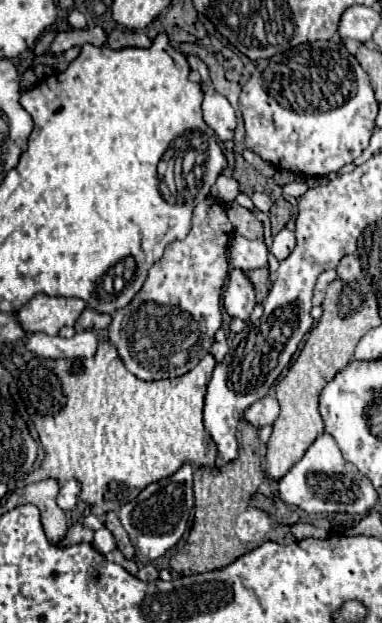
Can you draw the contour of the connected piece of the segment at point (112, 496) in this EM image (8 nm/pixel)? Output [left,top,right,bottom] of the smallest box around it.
[17,341,219,513]

